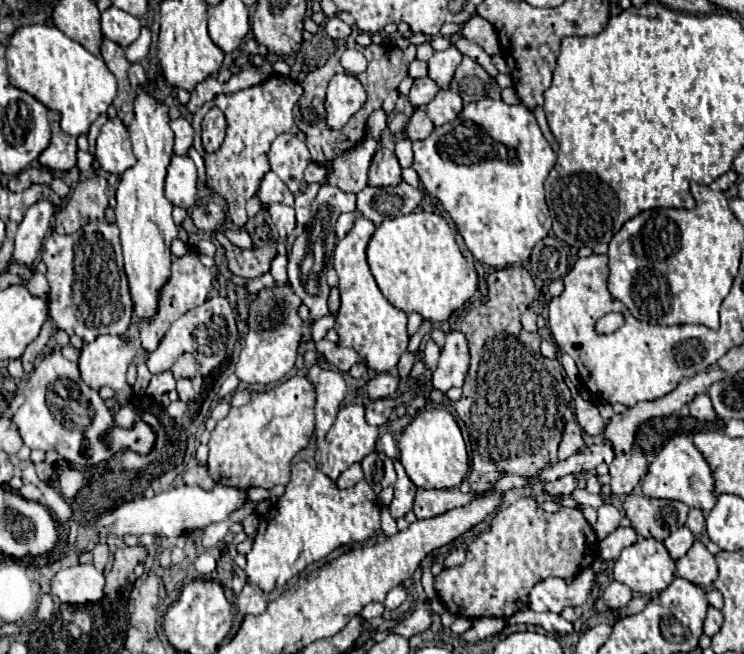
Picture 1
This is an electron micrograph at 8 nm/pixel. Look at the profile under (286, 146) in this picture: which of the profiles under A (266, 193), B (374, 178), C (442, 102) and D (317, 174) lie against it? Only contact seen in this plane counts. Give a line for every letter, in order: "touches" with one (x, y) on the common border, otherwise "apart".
A: touches (283, 181)
B: apart
C: apart
D: touches (304, 171)

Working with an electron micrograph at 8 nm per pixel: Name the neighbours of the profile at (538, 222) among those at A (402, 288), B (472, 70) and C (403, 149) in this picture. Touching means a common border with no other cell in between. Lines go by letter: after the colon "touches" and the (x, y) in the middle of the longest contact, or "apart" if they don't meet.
A: touches (453, 227)
B: touches (475, 100)
C: touches (412, 154)

